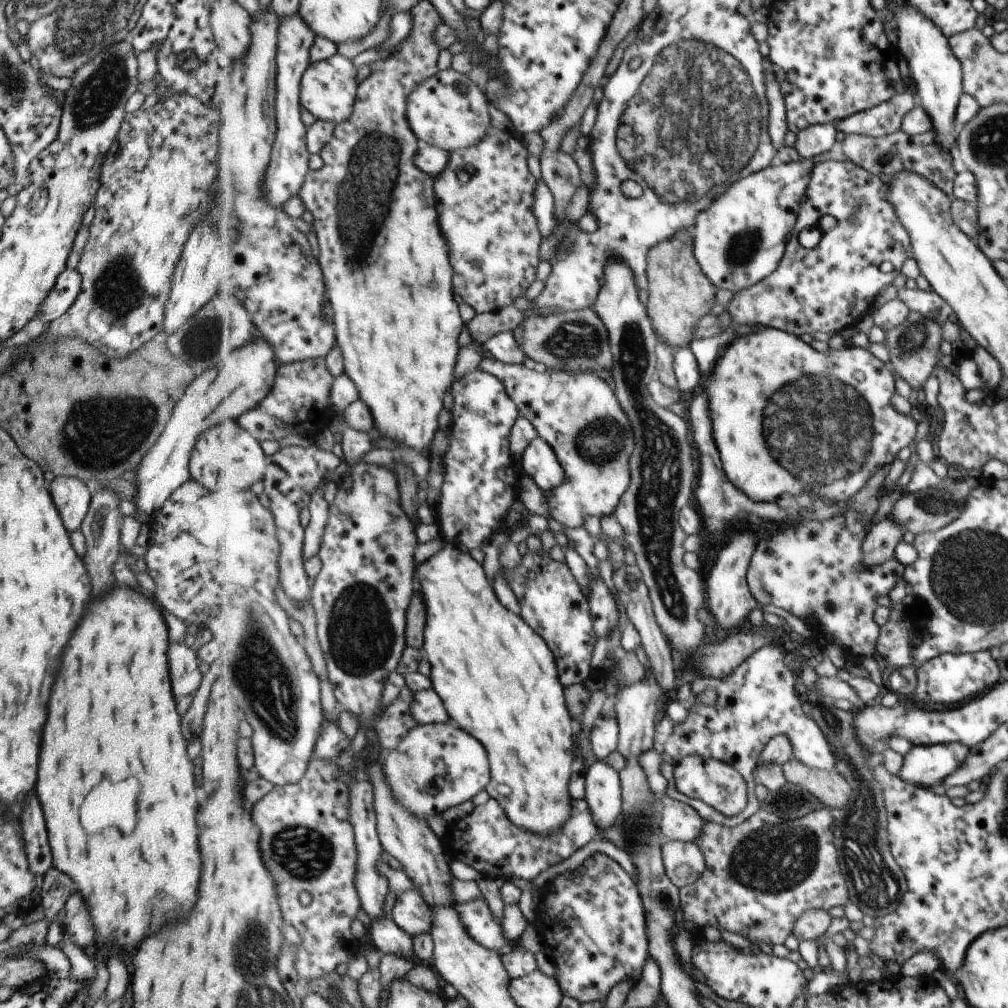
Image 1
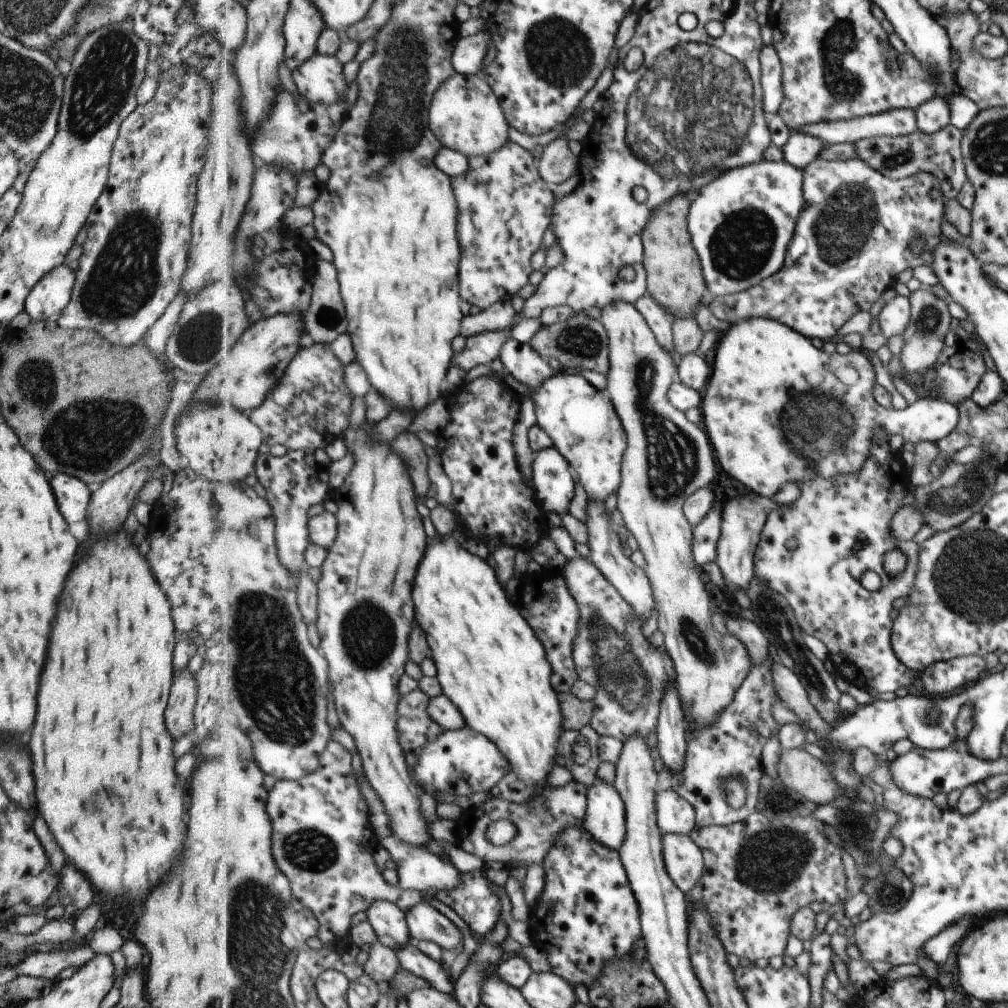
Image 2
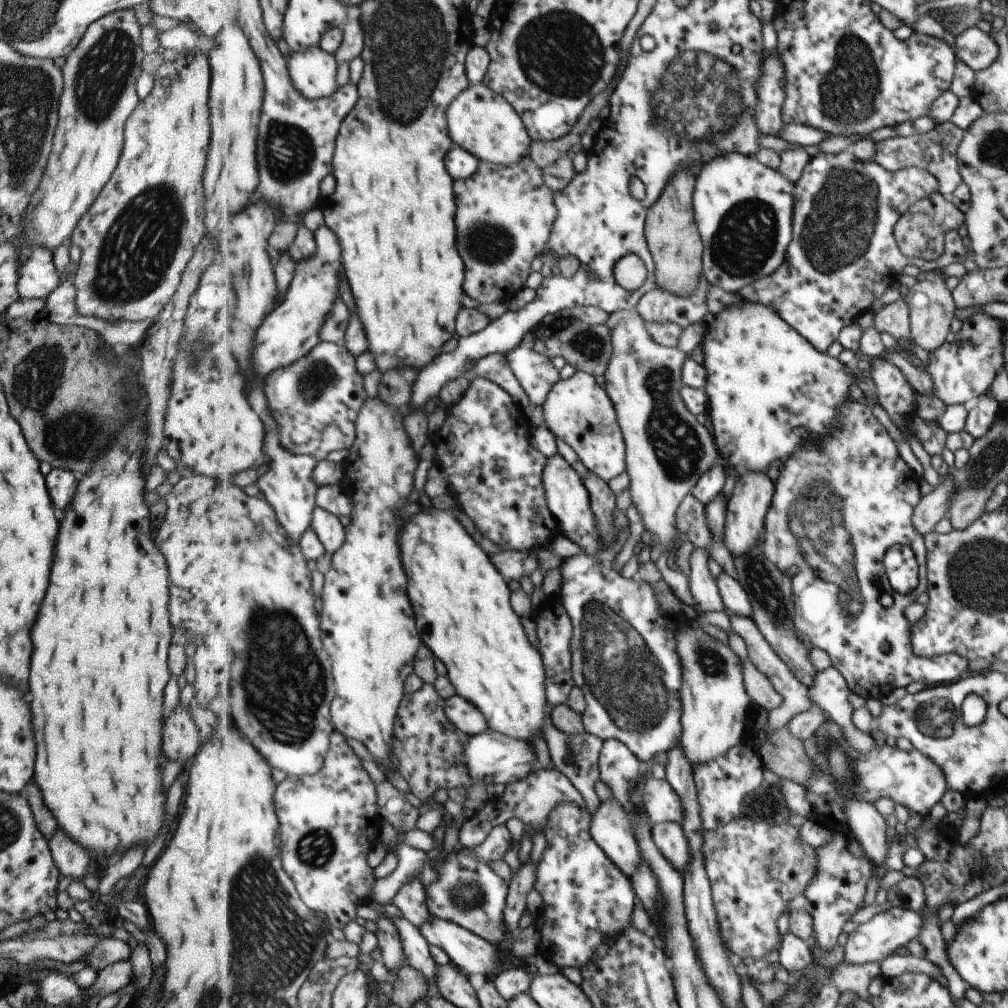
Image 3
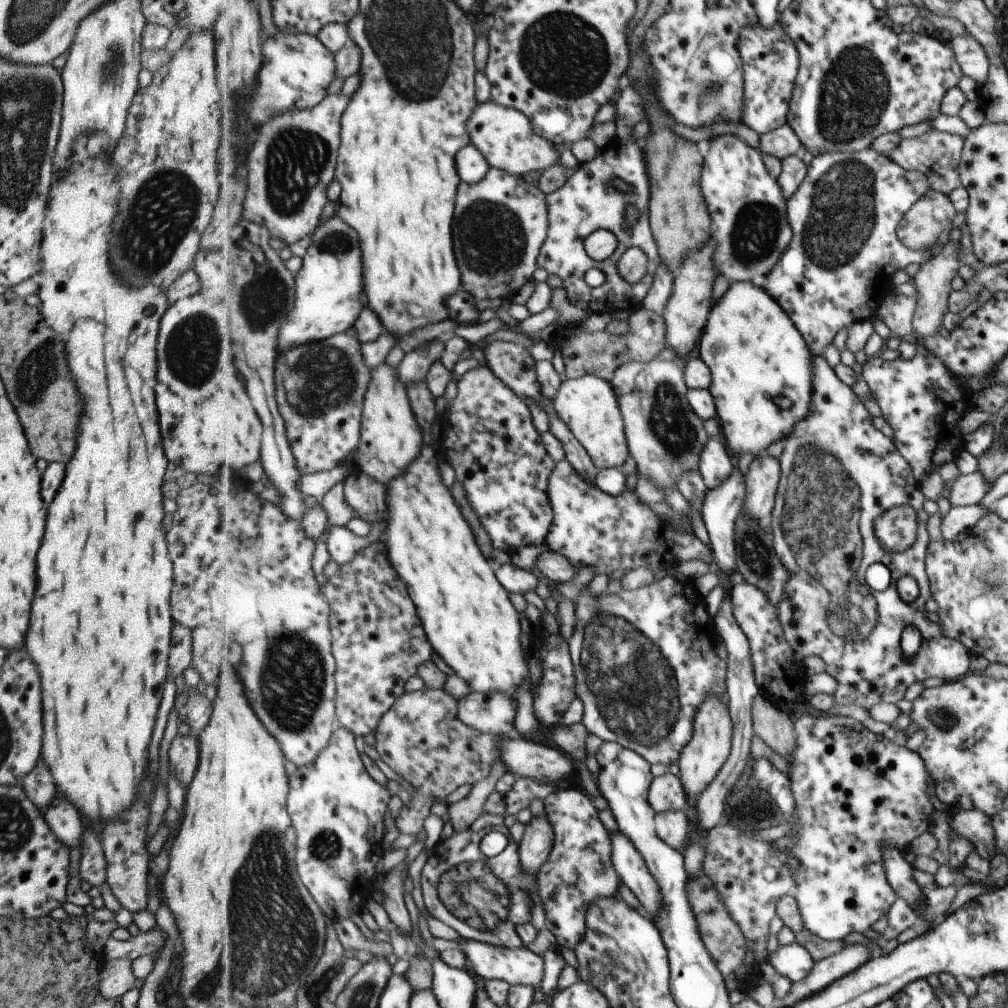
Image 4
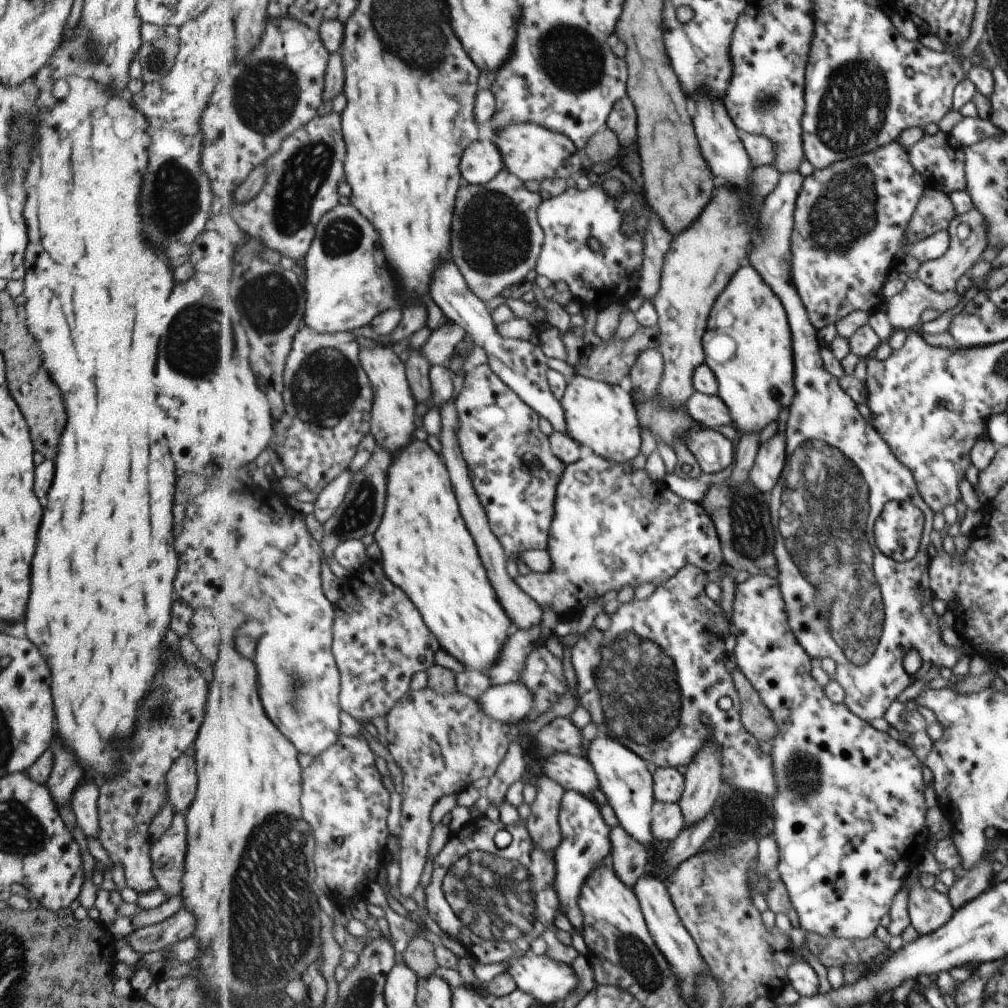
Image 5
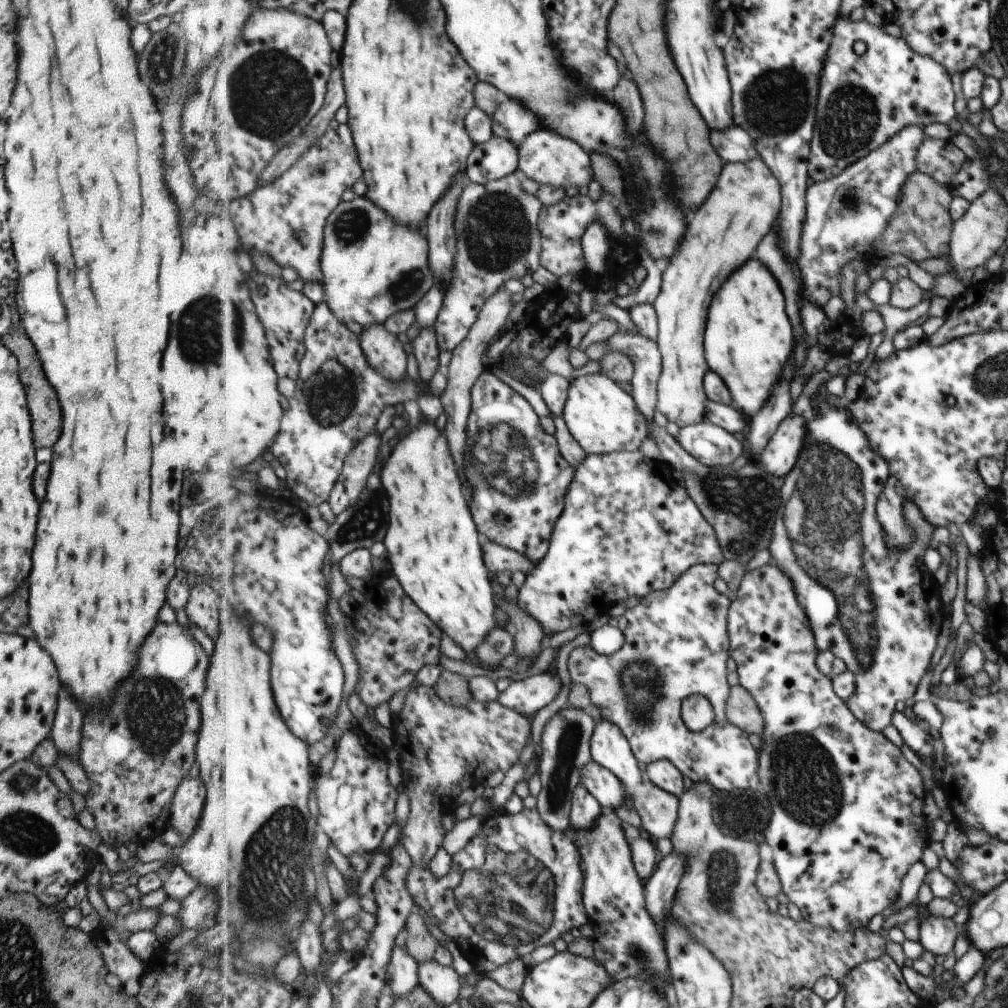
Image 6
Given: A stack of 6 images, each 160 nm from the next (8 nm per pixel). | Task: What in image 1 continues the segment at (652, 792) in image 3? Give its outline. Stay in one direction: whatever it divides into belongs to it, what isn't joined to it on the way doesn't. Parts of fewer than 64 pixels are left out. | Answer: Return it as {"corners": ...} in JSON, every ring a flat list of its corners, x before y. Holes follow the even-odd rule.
{"corners":[[665,794,661,801,660,830,665,840,695,841,705,826,704,817,689,803,681,802]]}

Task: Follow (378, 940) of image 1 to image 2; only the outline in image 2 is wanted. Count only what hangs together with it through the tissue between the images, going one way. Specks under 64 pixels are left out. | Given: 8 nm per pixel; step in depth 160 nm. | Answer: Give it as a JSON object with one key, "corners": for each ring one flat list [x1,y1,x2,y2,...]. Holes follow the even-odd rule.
{"corners":[[414,942,396,951,400,958,402,968,414,972,417,976,429,981,431,987,438,991,453,995,456,991,456,982,451,980,449,970,423,954]]}

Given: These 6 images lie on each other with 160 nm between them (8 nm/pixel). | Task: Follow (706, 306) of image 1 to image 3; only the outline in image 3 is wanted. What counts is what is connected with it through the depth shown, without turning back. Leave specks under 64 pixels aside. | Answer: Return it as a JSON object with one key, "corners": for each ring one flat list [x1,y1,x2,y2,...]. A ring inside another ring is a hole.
{"corners":[[693,168,677,174,683,186,669,186,661,198,648,210,646,234,648,245,656,263,656,279,662,289,686,296,697,290,699,278,704,274,704,242,696,223,694,194,697,177]]}

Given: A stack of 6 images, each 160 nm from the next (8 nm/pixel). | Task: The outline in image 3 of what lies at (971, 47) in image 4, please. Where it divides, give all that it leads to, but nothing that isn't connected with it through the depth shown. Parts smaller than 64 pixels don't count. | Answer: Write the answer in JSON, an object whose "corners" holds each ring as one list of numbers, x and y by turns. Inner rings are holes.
{"corners":[[974,25,954,36,953,48,956,58,973,72,987,68,997,56,993,39]]}

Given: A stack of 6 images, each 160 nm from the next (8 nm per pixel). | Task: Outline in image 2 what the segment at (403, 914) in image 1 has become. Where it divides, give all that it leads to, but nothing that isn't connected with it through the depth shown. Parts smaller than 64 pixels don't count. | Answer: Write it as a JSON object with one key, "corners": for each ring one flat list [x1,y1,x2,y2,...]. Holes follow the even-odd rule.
{"corners":[[428,902,418,903,406,912,413,939,433,941,441,948,459,950,463,946,461,930]]}

